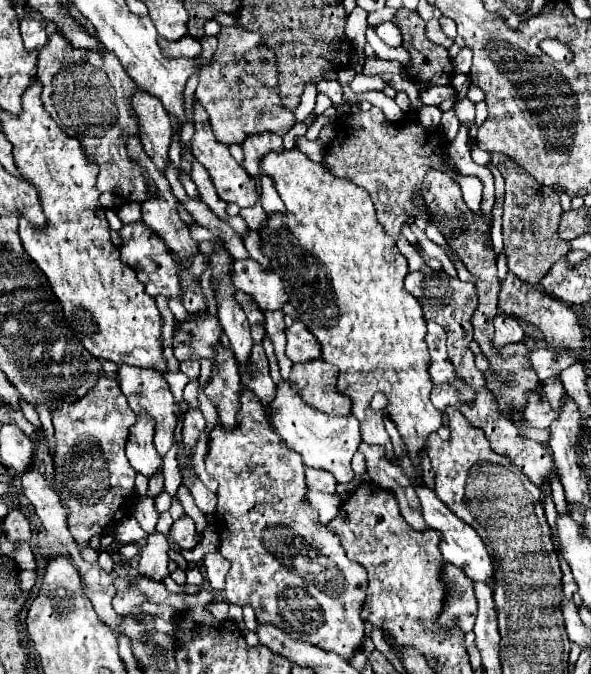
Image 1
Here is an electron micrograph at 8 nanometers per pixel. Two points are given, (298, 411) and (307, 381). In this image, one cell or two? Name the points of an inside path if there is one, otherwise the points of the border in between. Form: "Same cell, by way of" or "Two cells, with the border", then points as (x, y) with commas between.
Two cells, with the border (288, 379), (289, 383), (294, 388), (297, 388), (298, 394), (307, 405), (317, 409), (318, 412), (338, 416)

